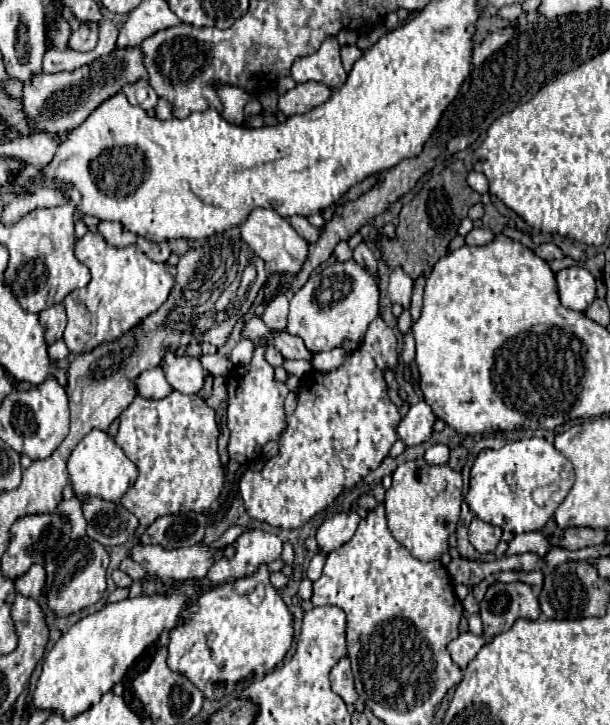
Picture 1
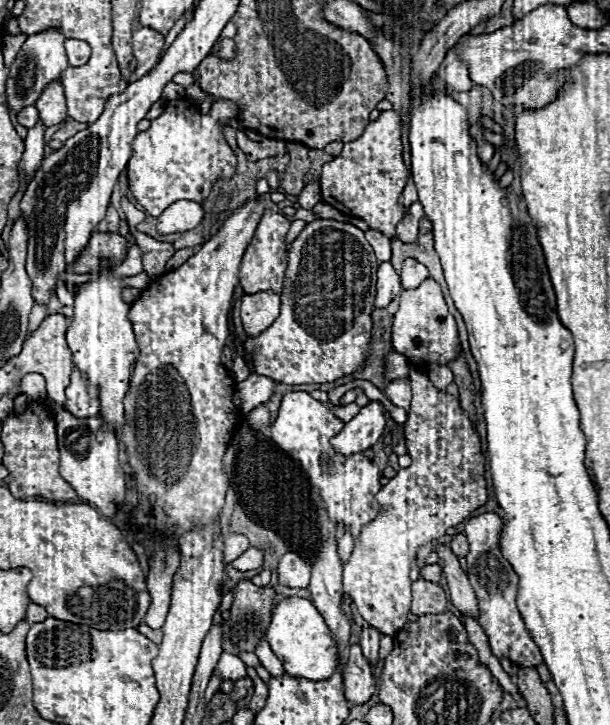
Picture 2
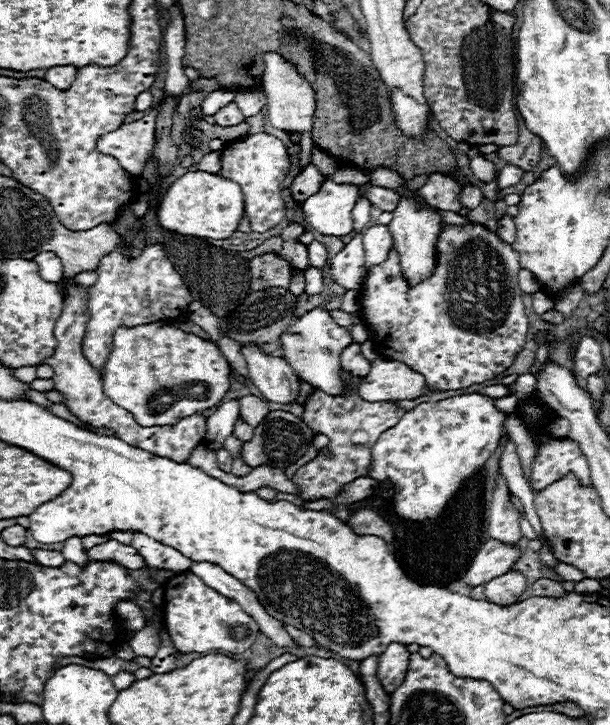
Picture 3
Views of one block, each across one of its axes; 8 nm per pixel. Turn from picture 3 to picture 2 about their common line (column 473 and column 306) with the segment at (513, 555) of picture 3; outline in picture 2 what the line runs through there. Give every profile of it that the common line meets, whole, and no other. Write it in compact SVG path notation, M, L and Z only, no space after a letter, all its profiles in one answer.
M296 552L284 554L278 562L278 580L288 588L306 588L310 582L310 566Z

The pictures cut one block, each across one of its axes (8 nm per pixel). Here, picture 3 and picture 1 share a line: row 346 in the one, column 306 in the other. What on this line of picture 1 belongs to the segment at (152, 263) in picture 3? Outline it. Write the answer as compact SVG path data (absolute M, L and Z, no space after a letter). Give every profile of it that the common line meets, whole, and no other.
M304 82L296 84L292 90L282 94L278 98L278 108L284 116L294 116L294 114L304 114L318 104L324 104L330 98L332 90L326 88L324 84L318 82Z

